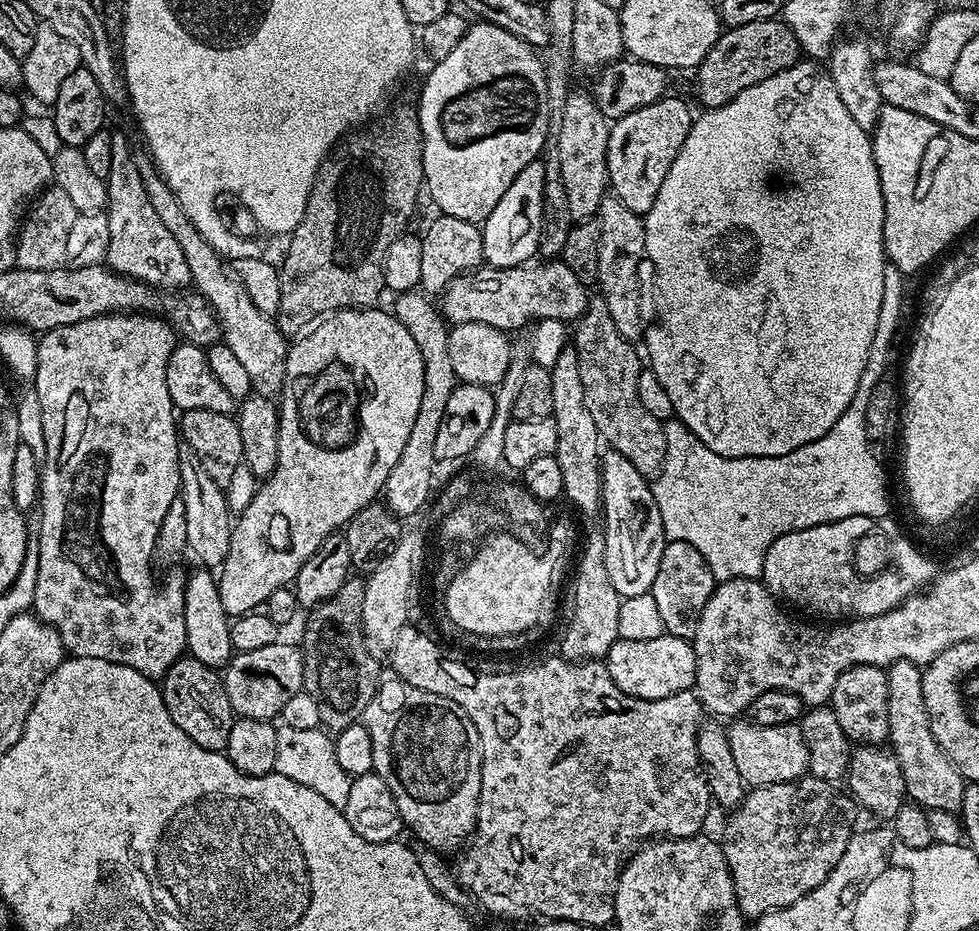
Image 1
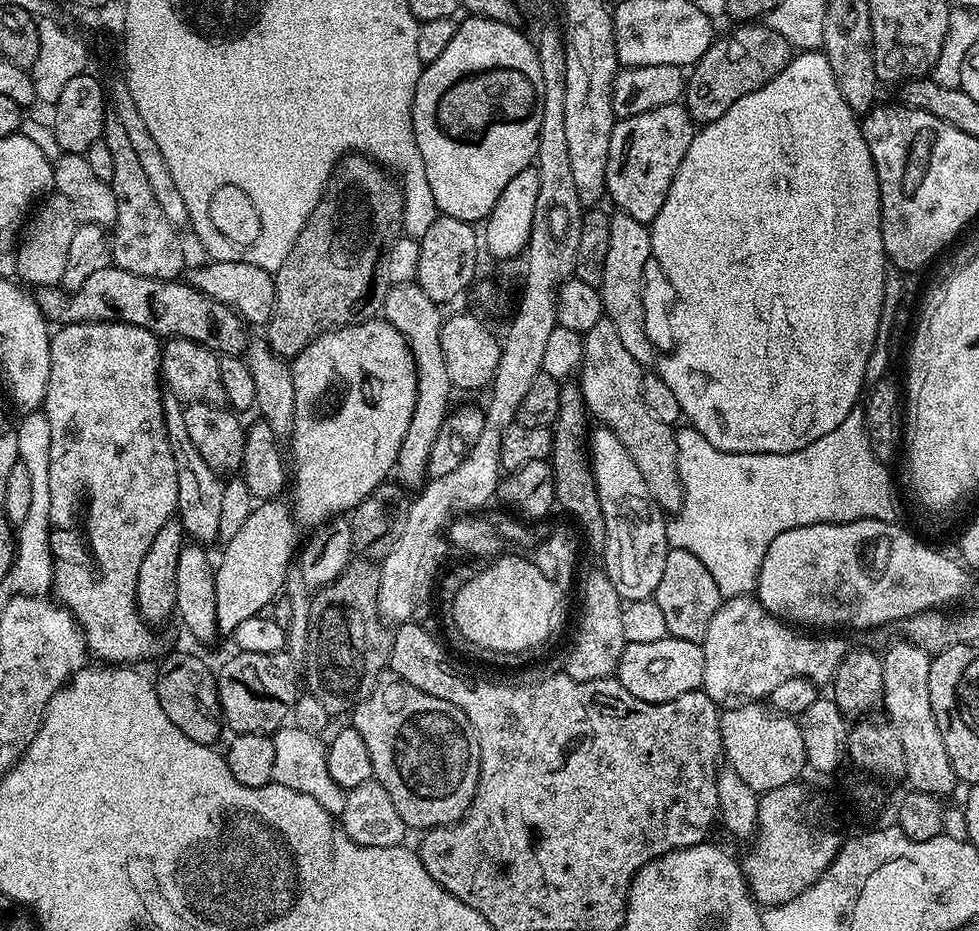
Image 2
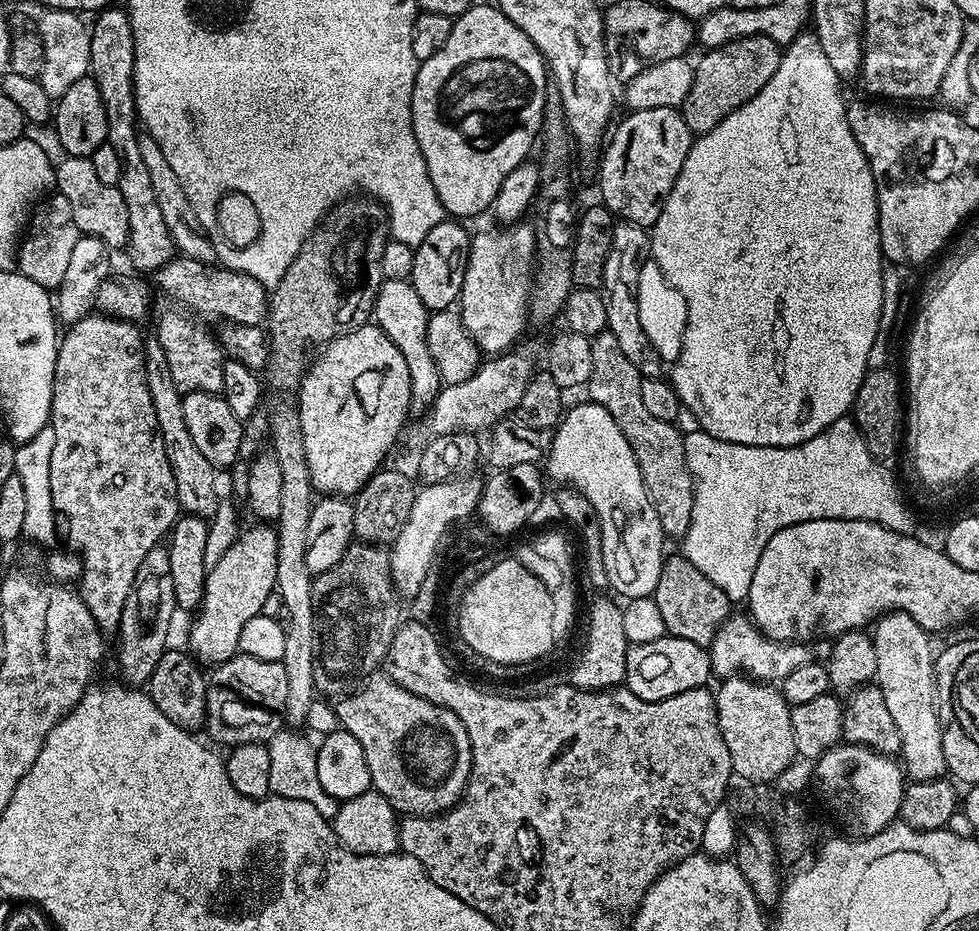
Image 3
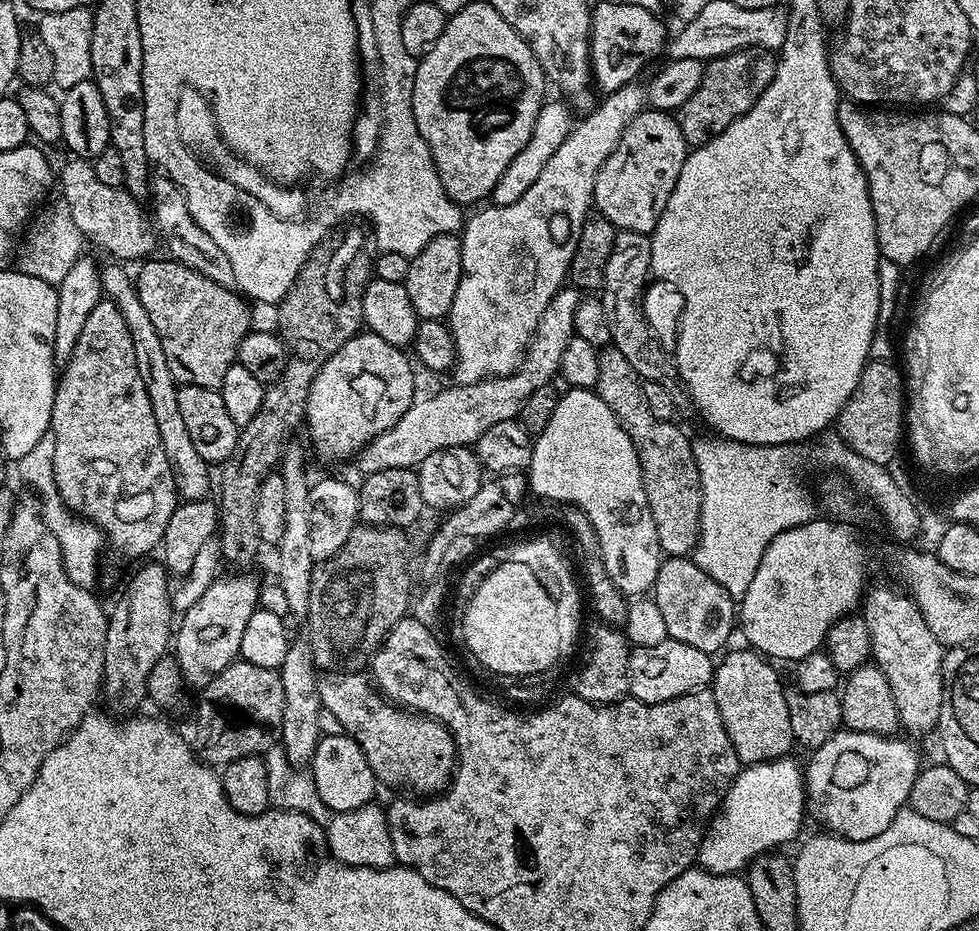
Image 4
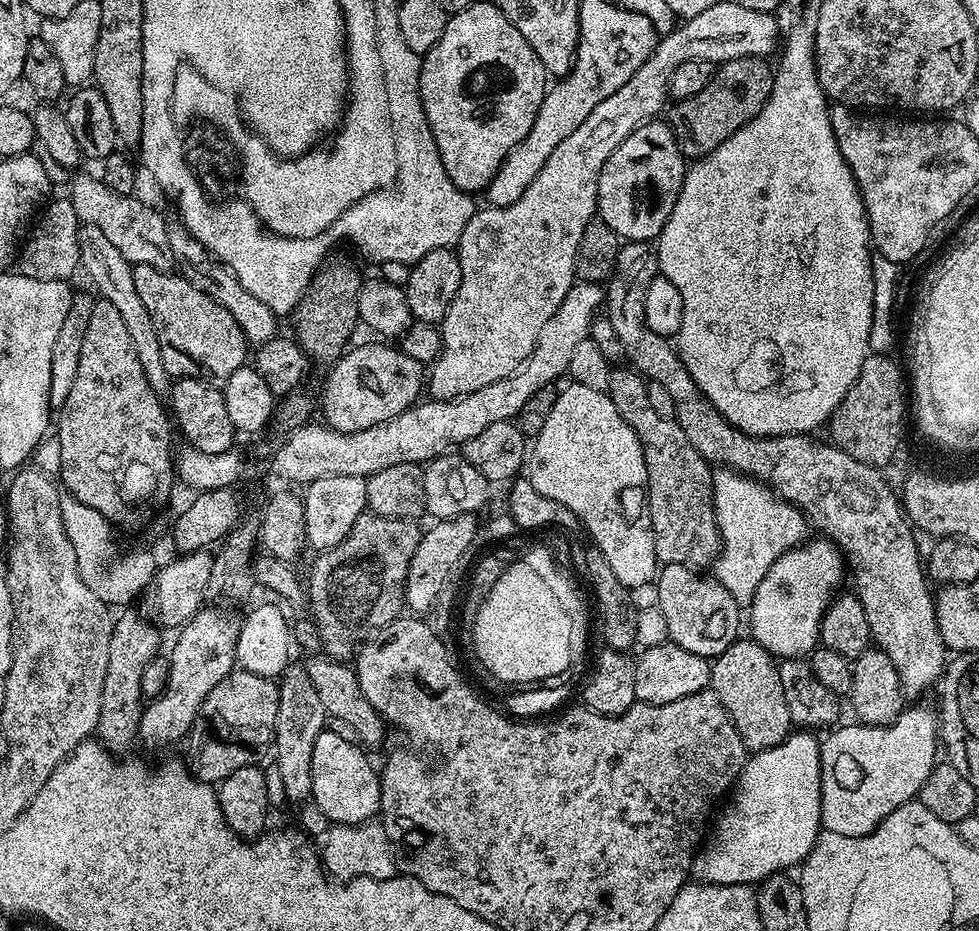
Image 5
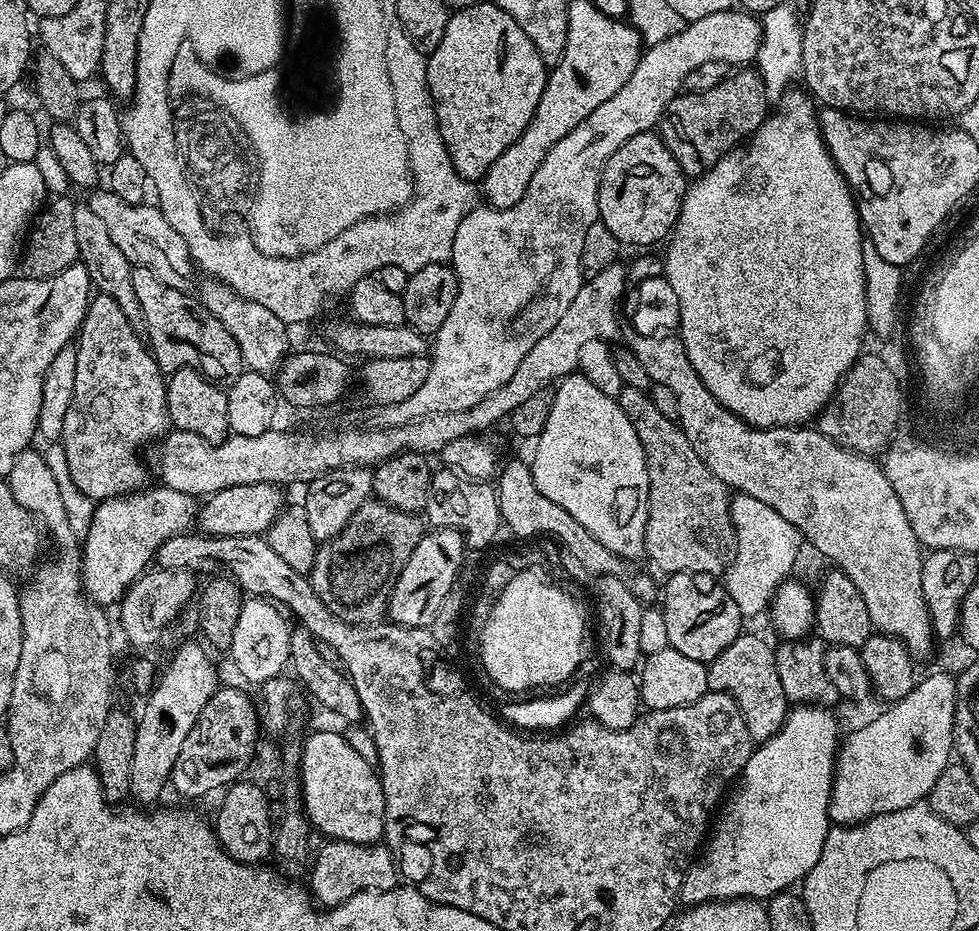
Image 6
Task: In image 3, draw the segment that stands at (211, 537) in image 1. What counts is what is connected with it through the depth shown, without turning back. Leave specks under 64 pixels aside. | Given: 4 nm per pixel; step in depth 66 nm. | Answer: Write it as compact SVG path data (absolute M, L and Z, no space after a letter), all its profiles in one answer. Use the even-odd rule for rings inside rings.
M154 338L145 339L144 342L144 369L150 402L154 402L154 414L158 418L158 430L162 434L162 446L166 446L166 458L176 479L176 497L181 509L189 516L210 518L222 499L221 493L216 493L218 470L210 462L206 462L205 456L198 451L198 446L194 446L194 437L186 427L186 414L182 414L183 395L170 374L170 365L166 362L162 346Z

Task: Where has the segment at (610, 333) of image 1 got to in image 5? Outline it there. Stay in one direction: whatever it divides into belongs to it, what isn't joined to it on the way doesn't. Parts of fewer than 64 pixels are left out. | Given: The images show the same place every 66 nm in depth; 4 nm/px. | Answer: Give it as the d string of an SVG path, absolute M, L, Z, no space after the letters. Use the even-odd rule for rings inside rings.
M631 366L613 367L607 394L618 406L618 414L634 430L642 446L648 475L648 513L654 534L656 559L661 565L681 564L699 569L700 564L711 565L719 554L720 531L712 505L713 469L707 460L690 446L690 438L673 418L662 418L646 398L648 389L645 377Z

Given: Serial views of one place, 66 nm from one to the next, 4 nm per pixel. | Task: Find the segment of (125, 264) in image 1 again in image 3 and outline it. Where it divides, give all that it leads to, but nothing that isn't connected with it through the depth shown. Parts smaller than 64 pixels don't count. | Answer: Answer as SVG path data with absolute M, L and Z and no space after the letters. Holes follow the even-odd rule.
M113 6L95 13L90 24L90 78L98 86L98 94L102 94L102 106L106 106L106 130L108 139L106 143L114 146L122 158L122 178L118 185L122 194L122 202L126 202L130 230L126 253L132 259L136 268L148 274L155 273L167 260L173 259L174 249L170 230L166 230L166 222L162 222L162 213L158 201L154 198L154 185L150 182L150 173L142 162L142 153L138 150L138 117L136 114L136 91L134 90L134 30L130 26L130 18L123 7Z

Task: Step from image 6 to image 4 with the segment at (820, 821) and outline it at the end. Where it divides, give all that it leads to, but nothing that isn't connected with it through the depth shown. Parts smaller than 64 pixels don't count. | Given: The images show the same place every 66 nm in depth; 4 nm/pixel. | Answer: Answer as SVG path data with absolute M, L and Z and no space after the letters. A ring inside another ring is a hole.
M781 758L741 767L736 781L724 795L724 803L720 805L710 821L708 831L704 833L704 841L700 843L699 867L705 872L723 876L743 873L757 858L784 846L780 844L790 843L799 834L804 816L806 820L806 783L801 765L796 765L792 758Z

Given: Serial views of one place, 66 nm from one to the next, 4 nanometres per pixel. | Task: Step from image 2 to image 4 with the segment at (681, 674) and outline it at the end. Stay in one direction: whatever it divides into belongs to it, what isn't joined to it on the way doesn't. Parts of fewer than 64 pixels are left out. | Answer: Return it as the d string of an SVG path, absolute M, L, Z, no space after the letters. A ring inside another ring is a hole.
M671 638L658 642L658 646L633 647L630 658L629 693L643 704L657 704L678 698L687 692L707 689L712 682L714 660L709 653L694 650L686 642Z

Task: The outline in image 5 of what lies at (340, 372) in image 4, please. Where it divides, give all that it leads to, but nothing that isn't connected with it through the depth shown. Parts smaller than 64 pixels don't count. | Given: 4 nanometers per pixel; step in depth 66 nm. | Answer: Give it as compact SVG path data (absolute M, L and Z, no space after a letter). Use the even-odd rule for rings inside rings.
M388 342L360 344L349 347L335 364L327 369L324 397L318 404L324 407L323 423L335 432L357 432L378 426L417 403L426 380L426 372L414 358Z

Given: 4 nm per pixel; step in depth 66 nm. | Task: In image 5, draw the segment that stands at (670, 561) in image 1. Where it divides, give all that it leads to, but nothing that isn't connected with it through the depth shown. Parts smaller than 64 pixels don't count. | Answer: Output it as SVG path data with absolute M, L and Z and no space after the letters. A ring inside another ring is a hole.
M681 564L663 565L654 581L654 604L666 617L666 630L671 643L682 646L682 650L690 650L690 654L715 658L738 638L739 632L736 631L740 628L740 620L742 624L742 608L726 586L719 584L711 575L700 574L697 569Z

